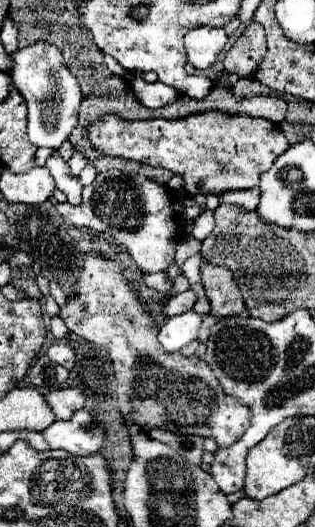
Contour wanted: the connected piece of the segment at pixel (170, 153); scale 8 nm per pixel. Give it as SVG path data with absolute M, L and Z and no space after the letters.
M205 111L173 121L121 121L113 115L107 115L95 121L87 131L91 143L101 153L129 157L183 175L183 187L189 195L219 195L229 189L251 189L257 185L261 173L273 165L277 155L289 147L279 125L267 119L225 115L217 111Z

